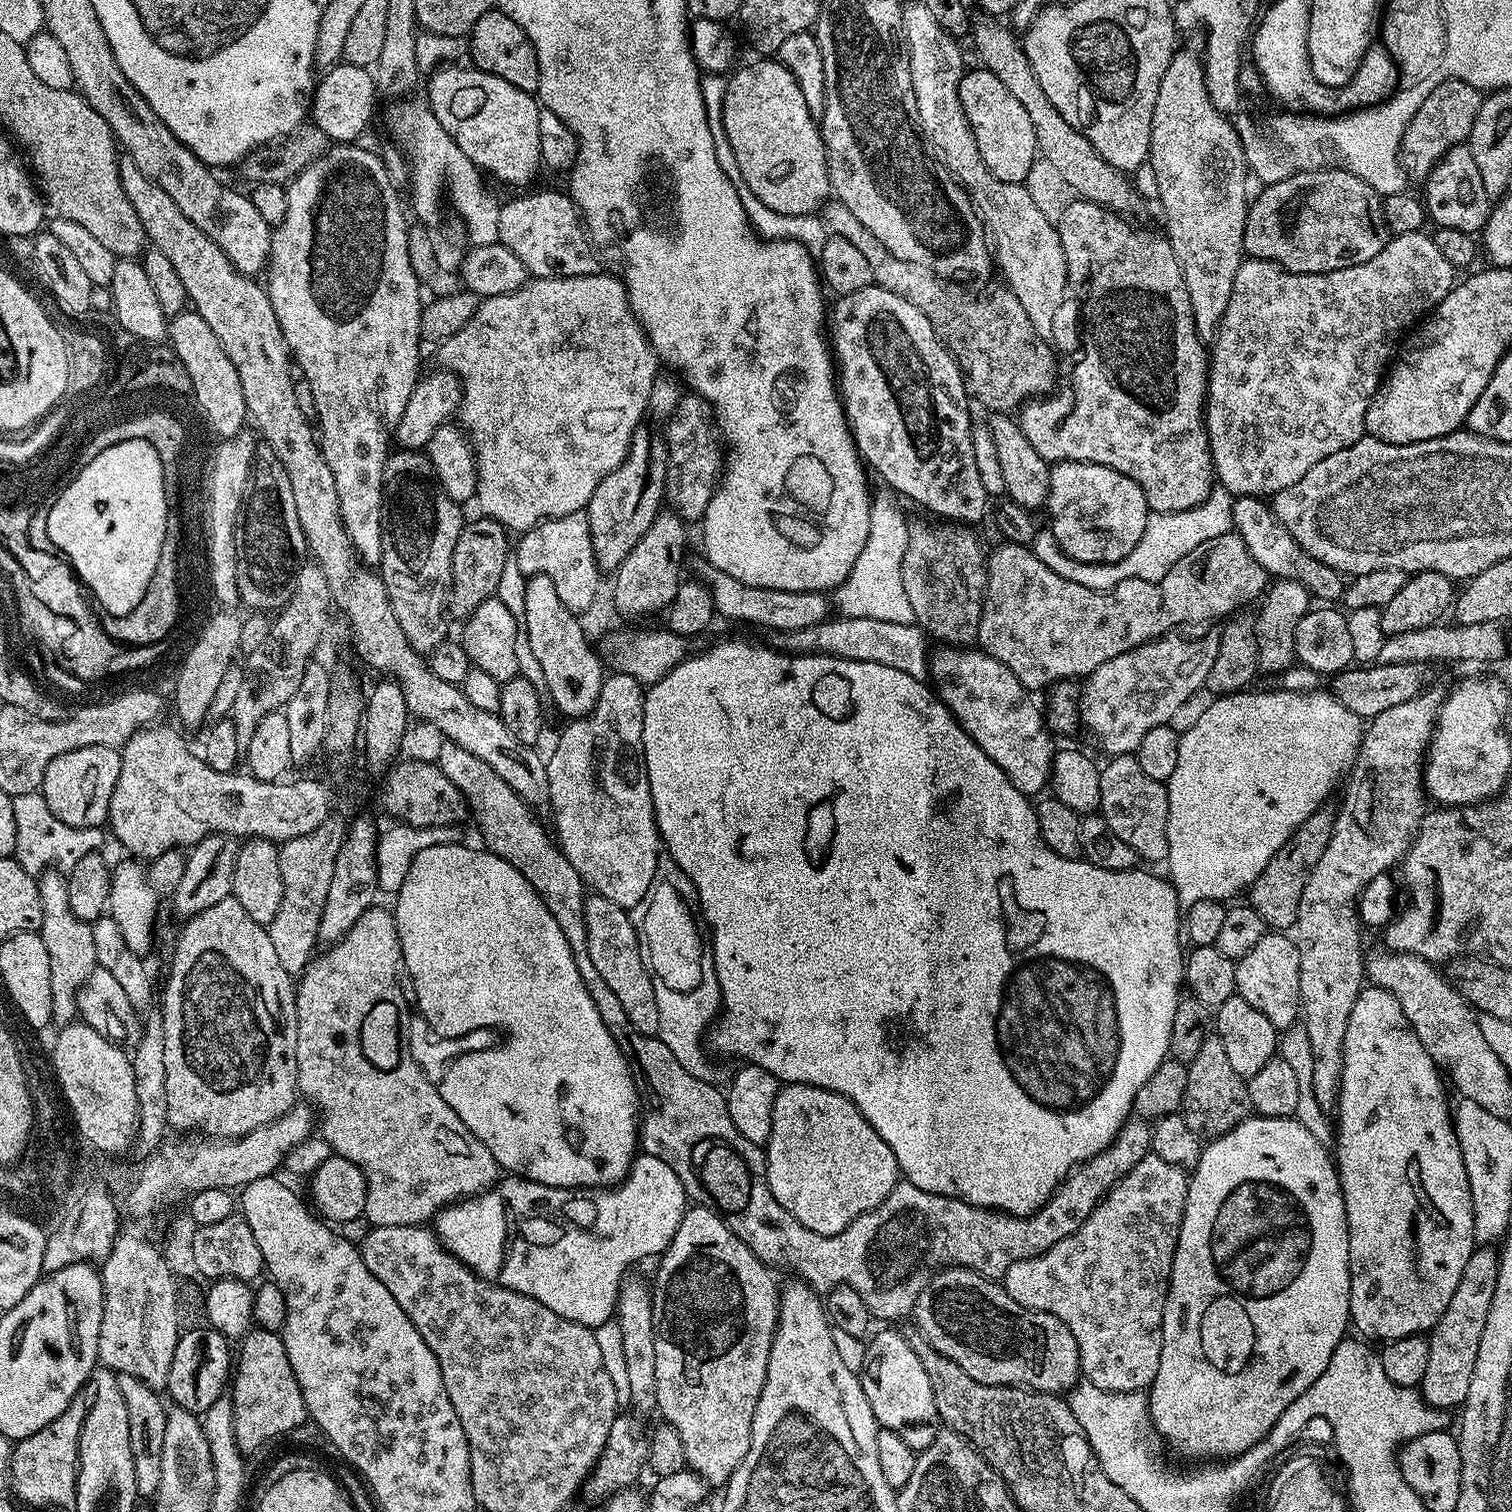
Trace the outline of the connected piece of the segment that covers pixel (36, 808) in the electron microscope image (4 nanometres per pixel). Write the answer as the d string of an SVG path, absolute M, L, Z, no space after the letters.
M43 793L13 797L15 828L14 858L27 873L38 876L51 868L63 871L71 869L86 854L101 851L106 840L103 827L70 827L51 813Z

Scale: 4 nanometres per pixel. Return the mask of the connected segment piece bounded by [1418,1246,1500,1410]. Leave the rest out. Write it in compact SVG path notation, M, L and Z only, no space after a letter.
M1480 1246L1470 1254L1470 1262L1462 1270L1462 1279L1446 1314L1436 1323L1428 1336L1430 1362L1426 1362L1426 1374L1418 1391L1432 1408L1459 1409L1466 1394L1470 1394L1470 1378L1474 1378L1474 1362L1478 1362L1478 1345L1482 1342L1482 1330L1486 1330L1486 1314L1490 1314L1490 1302L1494 1302L1494 1286L1498 1286L1500 1258L1492 1246Z

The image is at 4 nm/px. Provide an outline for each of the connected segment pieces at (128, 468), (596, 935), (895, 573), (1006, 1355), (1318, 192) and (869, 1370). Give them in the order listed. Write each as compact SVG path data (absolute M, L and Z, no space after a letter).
M120 444L120 448L112 448L112 452L104 452L96 464L82 471L68 488L62 498L50 510L52 520L52 540L60 544L60 548L68 548L72 552L72 560L76 560L76 568L88 576L83 585L96 595L95 603L101 605L109 616L125 616L128 608L140 600L140 592L144 592L144 584L148 584L148 576L152 576L152 564L156 564L157 554L162 554L164 537L169 535L164 528L164 519L170 510L164 505L164 492L160 492L160 464L156 464L156 452L148 448L148 444Z
M589 895L584 902L588 953L594 961L598 974L606 978L606 986L622 1001L630 1022L642 1034L654 1036L658 1033L658 1002L654 994L655 982L648 971L646 957L642 951L637 925L630 917L629 909L610 902L610 898Z
M886 483L879 487L872 496L870 534L866 536L866 546L862 548L862 554L858 554L858 562L854 562L843 584L835 589L834 604L841 608L839 611L845 617L910 624L914 621L914 609L910 607L906 586L902 584L902 562L906 558L910 520L900 509L898 493Z
M945 1266L939 1269L916 1298L915 1320L917 1324L915 1324L915 1327L918 1329L920 1335L930 1342L930 1346L934 1346L934 1350L938 1350L938 1354L950 1358L950 1362L958 1362L958 1366L962 1366L962 1370L966 1370L966 1374L970 1374L970 1378L974 1378L974 1382L978 1382L979 1384L1002 1384L1005 1386L1027 1388L1034 1392L1064 1394L1071 1389L1073 1384L1081 1379L1082 1373L1080 1370L1080 1359L1078 1358L1078 1342L1074 1342L1074 1334L1070 1334L1068 1327L1054 1314L1035 1312L1026 1306L1018 1306L1018 1302L1014 1302L1014 1298L1010 1298L1010 1294L1004 1289L1003 1283L978 1274L972 1268Z
M1343 166L1299 172L1259 190L1248 206L1245 257L1269 260L1287 272L1333 272L1370 262L1389 239L1382 198Z
M903 1331L880 1332L874 1336L867 1341L864 1349L864 1371L859 1373L866 1402L870 1402L870 1410L874 1410L874 1418L880 1428L894 1430L894 1434L898 1434L898 1438L902 1438L906 1446L910 1446L919 1454L926 1446L930 1446L930 1442L934 1442L934 1438L942 1430L938 1406L934 1406L934 1390L930 1390L930 1374L926 1374L918 1354L914 1354Z

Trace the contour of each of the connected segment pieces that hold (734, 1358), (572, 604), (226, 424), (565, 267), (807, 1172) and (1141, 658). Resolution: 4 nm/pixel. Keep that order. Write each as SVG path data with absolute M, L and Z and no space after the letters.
M692 1206L687 1209L682 1218L682 1222L678 1226L678 1230L674 1234L674 1238L670 1242L670 1246L659 1257L658 1263L660 1263L660 1269L656 1272L656 1284L651 1285L652 1289L652 1313L654 1314L654 1371L658 1377L658 1402L656 1403L659 1415L670 1426L674 1426L674 1430L678 1430L678 1438L682 1438L682 1450L686 1453L686 1465L691 1471L697 1472L700 1475L700 1479L704 1481L705 1485L712 1486L712 1484L720 1484L719 1486L727 1485L728 1480L734 1474L734 1470L738 1470L738 1466L742 1462L742 1458L746 1458L746 1454L750 1450L750 1438L752 1437L752 1423L754 1422L754 1410L758 1406L758 1398L762 1394L764 1389L764 1383L766 1382L766 1370L768 1369L768 1363L770 1362L770 1346L772 1345L772 1336L776 1332L776 1323L780 1317L780 1293L778 1291L778 1284L772 1281L769 1265L763 1264L757 1256L755 1256L748 1248L747 1244L743 1240L740 1240L732 1233L730 1226L726 1226L726 1222L720 1217L720 1213L703 1206Z
M575 512L569 516L558 516L554 520L541 520L533 528L519 537L514 558L525 577L545 576L554 582L558 598L574 613L585 614L592 608L596 595L600 592L602 570L596 565L594 546L590 538L590 526L584 512Z
M185 310L171 317L168 326L167 343L175 352L186 371L190 381L194 382L194 392L201 406L201 412L207 420L207 427L217 432L217 437L237 436L245 431L244 420L249 419L246 406L246 394L242 394L242 378L238 378L238 370L234 370L234 362L230 362L230 354L222 350L222 342L218 342L218 334L206 326L206 318L202 318L195 310Z
M532 192L529 196L505 199L498 214L498 241L522 261L533 277L595 276L601 271L601 261L588 239L575 202L560 192Z
M784 1084L780 1093L774 1098L774 1114L770 1122L770 1138L766 1145L764 1165L766 1166L764 1177L770 1186L770 1194L774 1194L778 1206L782 1206L791 1216L798 1218L798 1222L802 1222L802 1226L806 1226L806 1230L814 1230L814 1234L823 1236L833 1236L846 1230L846 1226L850 1226L850 1222L854 1222L862 1214L874 1210L883 1202L886 1194L890 1194L890 1190L894 1190L894 1186L901 1179L900 1167L894 1158L894 1150L890 1150L890 1146L886 1146L886 1142L882 1142L882 1134L878 1134L878 1130L874 1130L874 1126L870 1126L870 1122L866 1122L866 1118L862 1118L858 1106L854 1106L854 1102L850 1102L850 1098L846 1098L842 1094L819 1088L813 1084Z
M1165 634L1156 640L1146 642L1137 648L1118 654L1118 658L1110 658L1095 668L1082 684L1079 693L1080 724L1088 727L1096 744L1109 757L1135 754L1138 742L1142 742L1142 734L1154 730L1154 726L1172 724L1179 714L1180 707L1195 694L1201 691L1206 682L1206 674L1210 674L1210 666L1214 666L1214 654L1220 641L1219 635L1200 636L1197 640L1183 640L1180 634Z

